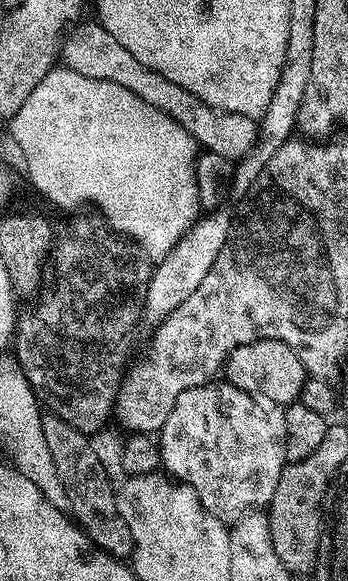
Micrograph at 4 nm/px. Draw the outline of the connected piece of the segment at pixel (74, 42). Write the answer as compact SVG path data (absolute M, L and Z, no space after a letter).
M79 22L73 28L75 31L71 30L63 38L60 59L71 71L81 71L89 79L107 79L140 96L148 105L180 124L197 141L199 148L218 153L231 161L244 158L254 148L258 141L258 123L251 116L210 107L180 85L136 61L136 57L132 57L132 53L128 53L128 49L124 49L124 45L120 45L120 41L116 41L116 37L112 37L101 22L93 22Z

